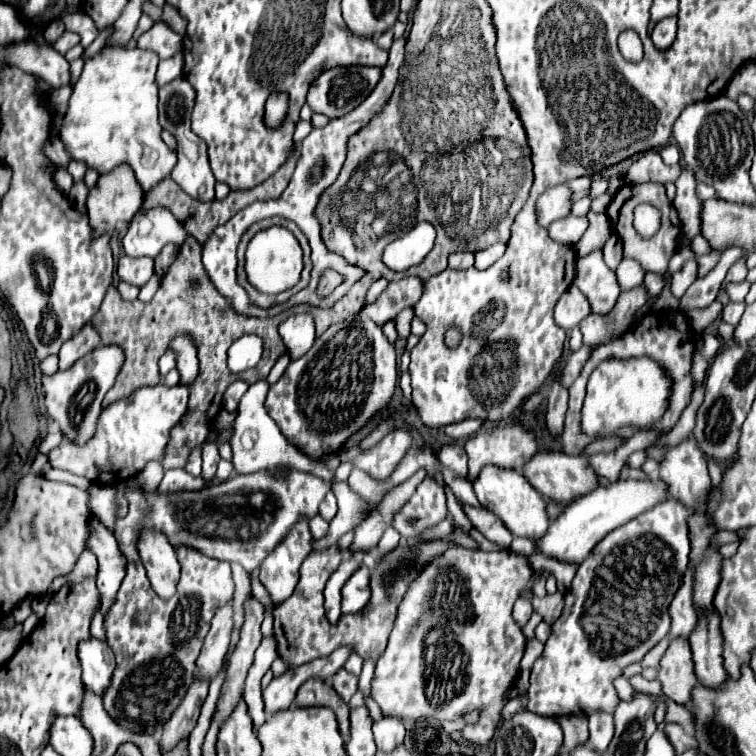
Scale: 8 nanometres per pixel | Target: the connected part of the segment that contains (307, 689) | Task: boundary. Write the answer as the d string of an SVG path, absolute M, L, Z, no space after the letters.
M310 678L302 684L302 688L298 690L298 696L294 700L294 704L298 708L312 708L312 706L326 706L336 714L338 726L340 726L340 734L348 740L350 738L350 708L348 704L336 694L336 690L332 686L328 686L326 682L322 682L320 678Z

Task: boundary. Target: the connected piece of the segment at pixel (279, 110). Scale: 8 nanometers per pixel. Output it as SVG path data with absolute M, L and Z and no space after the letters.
M272 94L266 102L266 122L270 126L282 124L282 118L286 116L288 110L288 96L286 94Z

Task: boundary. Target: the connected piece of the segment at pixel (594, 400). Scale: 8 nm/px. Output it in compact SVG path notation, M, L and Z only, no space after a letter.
M652 358L604 360L588 378L582 406L582 434L590 438L610 438L624 426L650 428L668 410L672 380L668 372Z

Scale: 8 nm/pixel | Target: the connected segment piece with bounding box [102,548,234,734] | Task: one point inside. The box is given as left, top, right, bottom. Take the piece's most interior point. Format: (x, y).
(144, 630)

